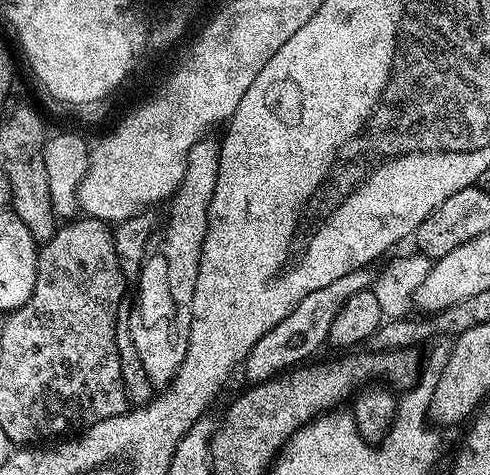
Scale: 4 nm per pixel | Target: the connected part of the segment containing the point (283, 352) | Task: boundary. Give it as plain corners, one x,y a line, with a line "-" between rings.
368,268
353,269
340,279
335,279
335,283
319,291
311,291
311,295
307,295
307,299
303,299
303,303
299,303
299,307
295,307
287,319
283,319
283,323
271,327
271,331
267,331
267,335
263,335
263,339
251,347
243,362
246,382
272,381
278,375
308,362
308,357
319,352
321,344
324,346
328,342
331,323
335,323
335,315
343,311
343,303
347,303
351,295
370,288
369,272

